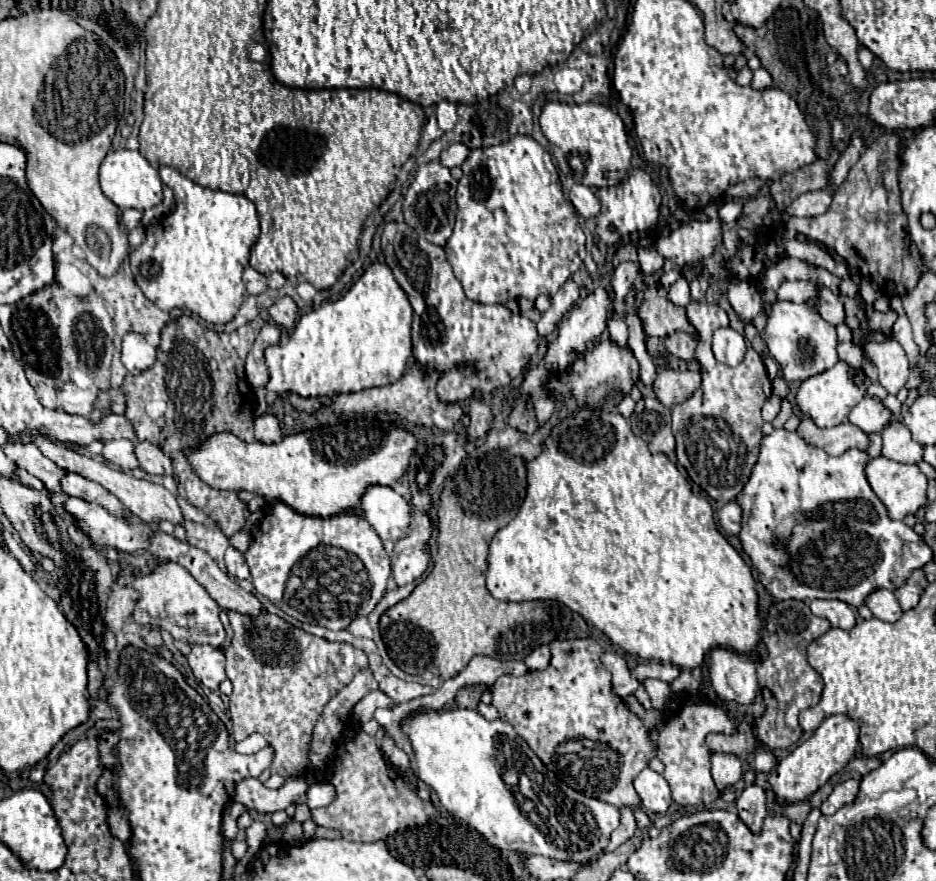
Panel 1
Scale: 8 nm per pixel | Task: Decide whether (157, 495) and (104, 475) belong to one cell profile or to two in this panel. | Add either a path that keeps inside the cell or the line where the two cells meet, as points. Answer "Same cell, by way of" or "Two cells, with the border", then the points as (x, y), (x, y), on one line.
Same cell, by way of (131, 489)

